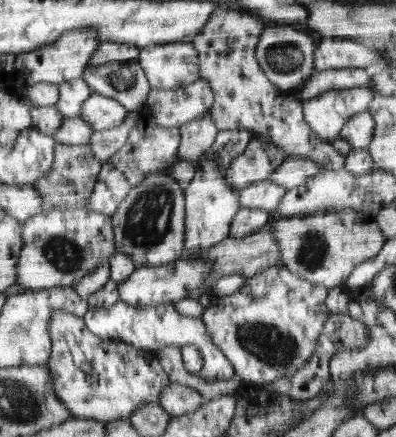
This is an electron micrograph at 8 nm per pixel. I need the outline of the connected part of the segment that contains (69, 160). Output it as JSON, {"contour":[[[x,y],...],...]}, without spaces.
{"contour":[[[57,143],[56,159],[53,168],[49,174],[38,179],[38,182],[32,184],[46,205],[51,208],[64,207],[76,208],[88,203],[90,194],[97,184],[98,175],[102,169],[102,162],[94,157],[93,149],[89,144],[70,145]]]}

